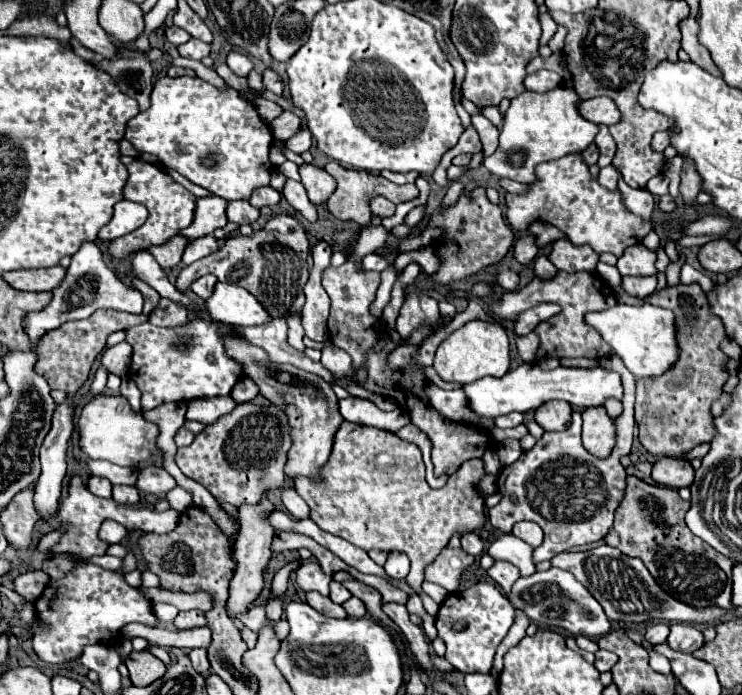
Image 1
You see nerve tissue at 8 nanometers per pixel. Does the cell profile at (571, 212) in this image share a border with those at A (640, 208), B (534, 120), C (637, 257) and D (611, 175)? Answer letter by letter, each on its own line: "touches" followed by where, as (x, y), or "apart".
A: touches (628, 208)
B: touches (548, 161)
C: touches (628, 247)
D: touches (604, 186)

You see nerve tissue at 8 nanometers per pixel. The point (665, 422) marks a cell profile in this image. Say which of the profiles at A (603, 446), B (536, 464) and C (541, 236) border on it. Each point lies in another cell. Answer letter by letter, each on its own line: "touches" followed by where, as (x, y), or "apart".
A: apart
B: touches (634, 405)
C: apart

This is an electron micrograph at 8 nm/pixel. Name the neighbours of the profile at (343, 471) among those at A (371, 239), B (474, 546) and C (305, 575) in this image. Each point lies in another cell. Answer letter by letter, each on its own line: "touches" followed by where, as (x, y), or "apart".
A: touches (463, 464)
B: touches (470, 531)
C: apart

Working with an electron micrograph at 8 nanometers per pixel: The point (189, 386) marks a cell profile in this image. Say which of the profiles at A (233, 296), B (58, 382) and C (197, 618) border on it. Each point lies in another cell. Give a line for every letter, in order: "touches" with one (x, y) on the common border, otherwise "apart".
A: touches (213, 319)
B: touches (136, 325)
C: apart

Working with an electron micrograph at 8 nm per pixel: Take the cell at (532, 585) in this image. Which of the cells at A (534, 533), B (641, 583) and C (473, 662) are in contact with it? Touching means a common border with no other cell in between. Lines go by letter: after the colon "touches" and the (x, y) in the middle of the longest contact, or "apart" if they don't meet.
A: apart
B: touches (585, 587)
C: touches (509, 602)

